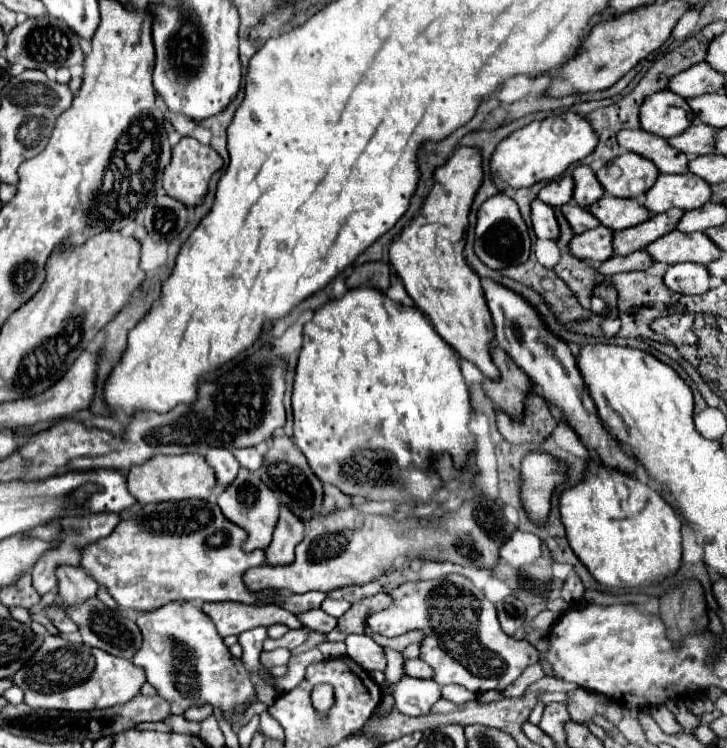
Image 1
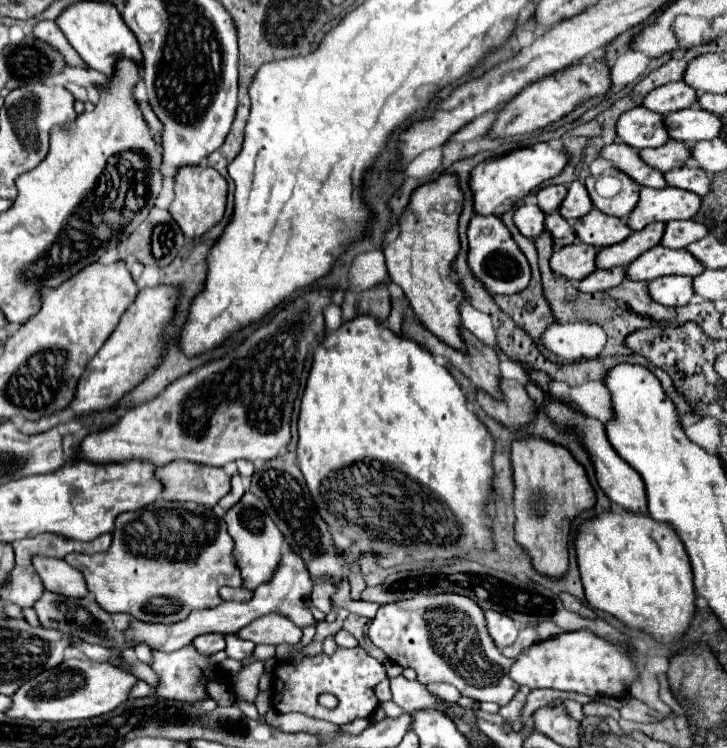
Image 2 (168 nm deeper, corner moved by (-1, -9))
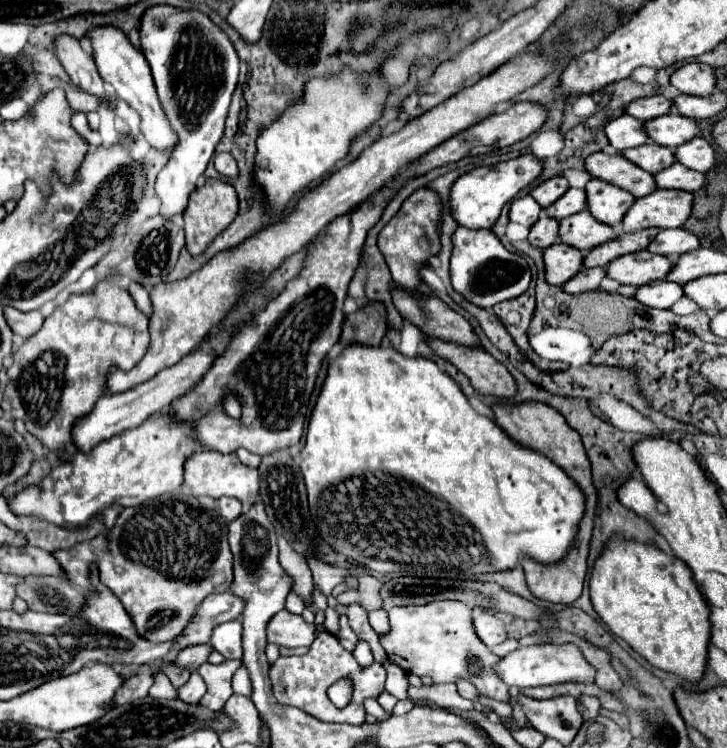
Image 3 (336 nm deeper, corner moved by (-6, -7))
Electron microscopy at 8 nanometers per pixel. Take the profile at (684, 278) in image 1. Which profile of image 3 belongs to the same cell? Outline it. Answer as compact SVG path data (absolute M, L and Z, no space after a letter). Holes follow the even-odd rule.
M656 280L650 284L644 284L636 290L634 298L650 308L670 308L676 300L680 300L684 296L682 286L676 282L668 282L668 280Z

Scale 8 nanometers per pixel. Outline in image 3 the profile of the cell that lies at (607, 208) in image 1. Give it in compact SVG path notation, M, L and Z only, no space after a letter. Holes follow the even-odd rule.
M588 210L568 216L568 218L560 220L558 224L560 224L560 228L558 228L560 242L564 242L572 248L578 248L584 254L590 252L594 246L616 238L614 230L606 224L600 224L596 218L592 218L592 214L588 214Z

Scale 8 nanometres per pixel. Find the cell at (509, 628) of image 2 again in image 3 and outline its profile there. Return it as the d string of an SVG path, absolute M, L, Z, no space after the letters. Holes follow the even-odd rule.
M474 612L472 614L472 626L476 630L476 636L488 646L496 646L500 642L504 642L508 636L506 636L506 630L504 630L504 624L496 618L496 616L490 616L490 614L482 614L482 612Z

